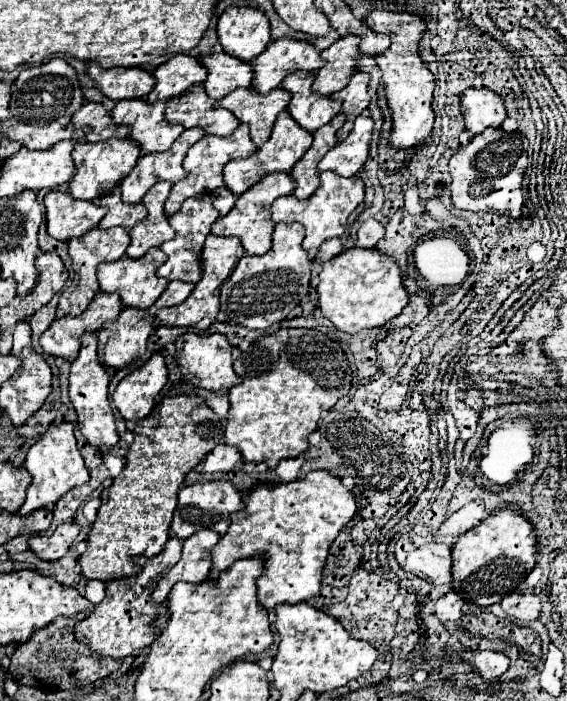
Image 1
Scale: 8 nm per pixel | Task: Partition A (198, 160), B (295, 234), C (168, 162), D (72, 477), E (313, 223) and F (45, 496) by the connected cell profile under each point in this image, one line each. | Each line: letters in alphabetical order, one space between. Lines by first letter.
A
B
C
D F
E

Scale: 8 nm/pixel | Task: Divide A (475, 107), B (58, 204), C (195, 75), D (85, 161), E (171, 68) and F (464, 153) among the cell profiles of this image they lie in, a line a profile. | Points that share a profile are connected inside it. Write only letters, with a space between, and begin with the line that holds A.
A
B
C E
D
F

